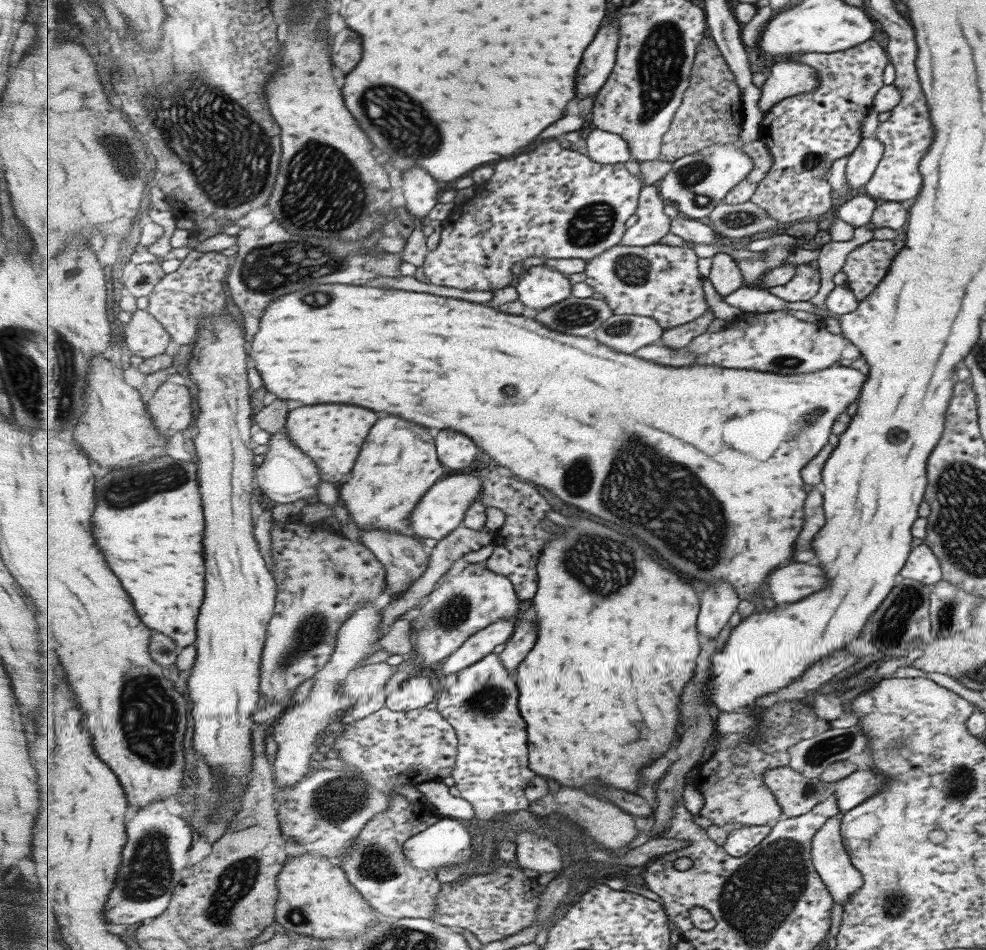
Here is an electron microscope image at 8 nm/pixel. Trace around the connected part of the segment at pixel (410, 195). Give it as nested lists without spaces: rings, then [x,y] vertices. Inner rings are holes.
[[[415,165],[401,173],[405,207],[415,217],[428,220],[428,214],[439,203],[439,184],[437,179],[421,165]]]

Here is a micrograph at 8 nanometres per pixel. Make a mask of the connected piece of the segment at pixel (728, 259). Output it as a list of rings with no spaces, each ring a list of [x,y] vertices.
[[[718,252],[712,257],[712,270],[708,278],[712,282],[716,292],[721,295],[721,297],[729,296],[743,287],[744,278],[738,265],[739,260],[725,252]]]

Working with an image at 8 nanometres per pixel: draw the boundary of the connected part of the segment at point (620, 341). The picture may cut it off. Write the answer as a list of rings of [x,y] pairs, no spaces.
[[[625,314],[613,315],[589,338],[603,342],[617,352],[635,354],[651,342],[659,344],[665,332],[656,318]]]

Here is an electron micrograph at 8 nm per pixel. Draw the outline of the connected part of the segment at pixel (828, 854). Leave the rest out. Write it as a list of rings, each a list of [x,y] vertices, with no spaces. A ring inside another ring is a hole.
[[[840,812],[820,826],[812,840],[812,861],[829,894],[832,894],[833,900],[842,906],[850,894],[863,886],[863,881],[859,872],[850,863],[842,845],[841,816]]]

